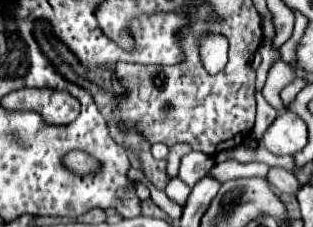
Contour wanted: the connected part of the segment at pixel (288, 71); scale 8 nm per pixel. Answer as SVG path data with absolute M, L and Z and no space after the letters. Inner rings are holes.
M282 59L274 61L272 67L270 67L270 71L268 71L266 85L264 85L264 89L262 89L264 99L266 99L272 107L276 107L276 109L282 111L282 101L280 101L278 95L280 95L280 91L282 91L286 85L290 85L294 79L296 79L296 71L294 71L292 65L284 63Z

